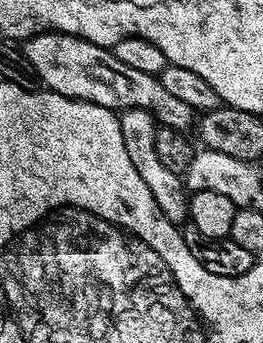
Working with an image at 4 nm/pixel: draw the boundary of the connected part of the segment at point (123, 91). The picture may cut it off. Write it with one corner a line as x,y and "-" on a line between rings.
45,31
41,35
24,40
23,50
27,61
31,61
31,69
35,69
42,88
59,93
63,97
94,103
114,113
127,109
150,111
160,126
170,127
182,133
188,132
194,126
195,113
184,101
171,97
171,93
163,89
158,76
139,73
139,69
130,69
129,66
123,65
123,61
119,61
119,57
115,57
110,48
80,39
78,35

